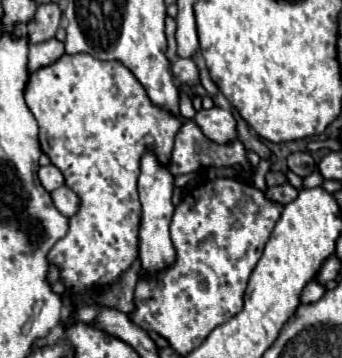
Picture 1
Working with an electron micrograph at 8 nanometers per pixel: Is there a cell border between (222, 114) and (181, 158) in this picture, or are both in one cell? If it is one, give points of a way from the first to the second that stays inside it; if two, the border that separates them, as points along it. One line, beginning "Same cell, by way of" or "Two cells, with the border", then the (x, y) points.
Two cells, with the border (193, 119), (202, 130), (202, 133), (216, 143), (229, 145), (232, 141), (238, 140)

